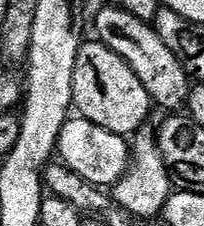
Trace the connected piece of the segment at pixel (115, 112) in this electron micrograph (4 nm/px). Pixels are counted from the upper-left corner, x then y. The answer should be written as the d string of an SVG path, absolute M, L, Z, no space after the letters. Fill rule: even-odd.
M99 42L81 43L78 58L74 58L74 90L72 102L75 111L83 119L102 126L114 134L128 138L149 123L148 115L154 112L146 86L138 82L138 74L126 66L126 62L114 50ZM80 111L80 112L79 112Z

